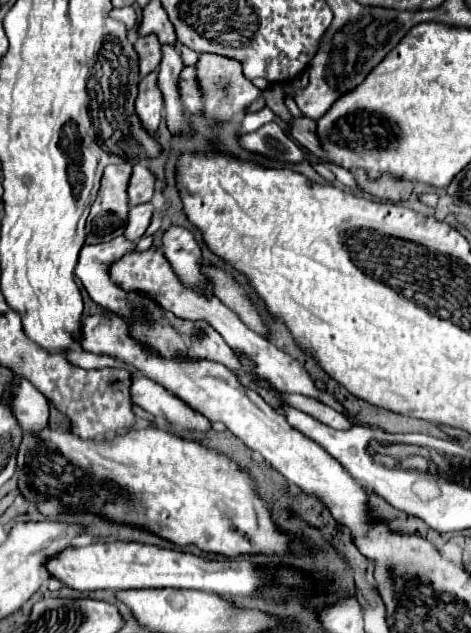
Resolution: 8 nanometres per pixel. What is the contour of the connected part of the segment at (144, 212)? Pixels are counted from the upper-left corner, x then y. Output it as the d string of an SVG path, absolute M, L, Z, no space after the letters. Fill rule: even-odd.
M150 202L148 204L140 204L140 206L132 206L128 210L128 224L126 224L124 236L128 240L132 240L132 242L138 242L140 236L146 232L152 214L154 214L154 206Z

